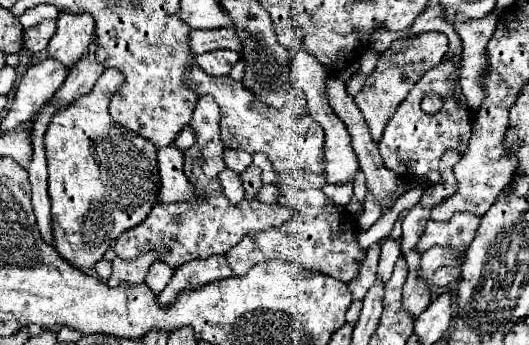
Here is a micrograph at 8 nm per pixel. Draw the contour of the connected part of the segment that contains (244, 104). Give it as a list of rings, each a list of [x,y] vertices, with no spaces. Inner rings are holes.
[[[194,66],[186,82],[188,86],[192,86],[192,90],[196,90],[198,96],[206,92],[218,102],[224,146],[246,150],[250,154],[264,152],[272,160],[272,166],[276,170],[276,186],[282,192],[282,198],[278,198],[278,202],[298,210],[296,218],[284,222],[282,226],[264,232],[250,232],[234,248],[230,248],[226,254],[226,262],[234,270],[234,274],[244,276],[254,264],[266,260],[284,260],[298,262],[306,270],[332,276],[340,282],[352,280],[360,270],[360,262],[364,260],[366,250],[356,244],[356,220],[350,218],[348,212],[332,210],[332,200],[322,192],[322,186],[326,184],[324,132],[322,126],[310,116],[304,92],[298,90],[280,110],[276,110],[260,102],[254,92],[242,84],[242,80],[232,80],[228,74],[210,76],[202,68]]]

